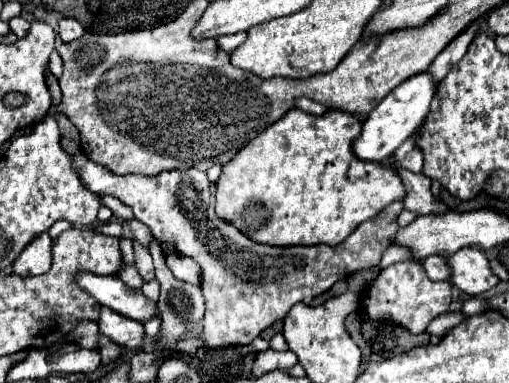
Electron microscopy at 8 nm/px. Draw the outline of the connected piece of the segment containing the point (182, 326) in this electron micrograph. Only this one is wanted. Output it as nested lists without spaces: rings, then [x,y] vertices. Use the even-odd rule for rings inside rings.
[[[154,243],[148,247],[152,257],[154,257],[154,267],[156,267],[156,279],[160,281],[162,289],[160,289],[160,299],[158,299],[158,307],[160,307],[160,319],[162,319],[162,335],[160,335],[160,349],[162,351],[172,351],[174,343],[178,339],[186,339],[186,337],[196,337],[202,333],[202,319],[204,319],[204,305],[200,303],[200,285],[192,285],[186,281],[178,281],[172,271],[168,269],[168,265],[164,263],[162,257],[162,249],[156,247]]]

